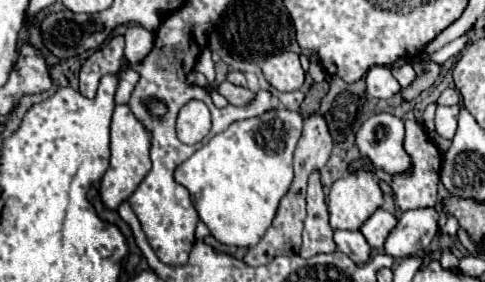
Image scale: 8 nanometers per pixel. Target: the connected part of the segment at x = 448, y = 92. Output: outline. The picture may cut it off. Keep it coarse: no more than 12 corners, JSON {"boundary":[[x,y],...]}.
{"boundary":[[444,89],[438,105],[458,105],[460,93],[456,89]]}

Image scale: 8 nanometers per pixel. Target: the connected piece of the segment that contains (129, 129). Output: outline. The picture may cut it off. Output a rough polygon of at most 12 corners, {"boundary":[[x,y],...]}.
{"boundary":[[126,103],[110,123],[102,201],[116,209],[150,171],[150,131]]}

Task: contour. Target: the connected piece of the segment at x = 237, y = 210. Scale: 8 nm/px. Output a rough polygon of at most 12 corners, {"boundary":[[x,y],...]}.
{"boundary":[[286,107],[176,169],[220,243],[252,247],[294,177]]}

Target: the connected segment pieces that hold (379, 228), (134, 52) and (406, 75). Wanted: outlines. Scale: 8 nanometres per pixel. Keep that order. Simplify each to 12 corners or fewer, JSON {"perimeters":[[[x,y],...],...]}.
{"perimeters":[[[378,209],[364,225],[362,235],[380,251],[396,217]],[[128,27],[124,55],[132,65],[154,45],[154,33]],[[410,63],[392,67],[392,75],[402,87],[416,79]]]}

